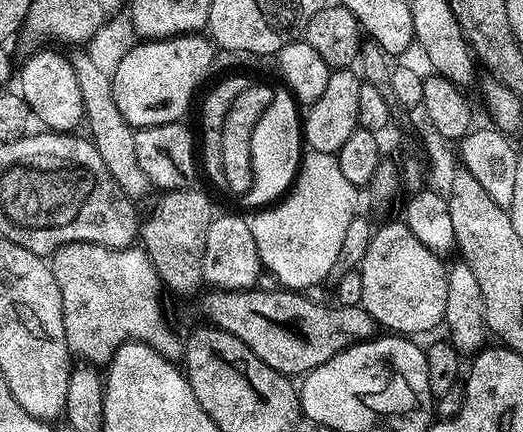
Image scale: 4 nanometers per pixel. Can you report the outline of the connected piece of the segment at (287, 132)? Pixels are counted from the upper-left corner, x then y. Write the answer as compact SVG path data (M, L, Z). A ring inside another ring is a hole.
M284 87L274 88L271 104L267 111L263 111L259 123L255 123L255 135L251 135L253 182L243 195L246 210L256 211L262 207L272 206L293 186L303 156L303 117L297 112L299 106L293 94Z

